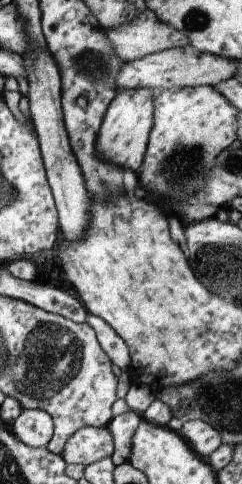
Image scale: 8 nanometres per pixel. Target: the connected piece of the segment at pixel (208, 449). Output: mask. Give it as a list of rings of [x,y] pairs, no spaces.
[[[201,420],[184,422],[180,435],[191,444],[200,458],[210,458],[224,445],[220,433],[210,424]]]

